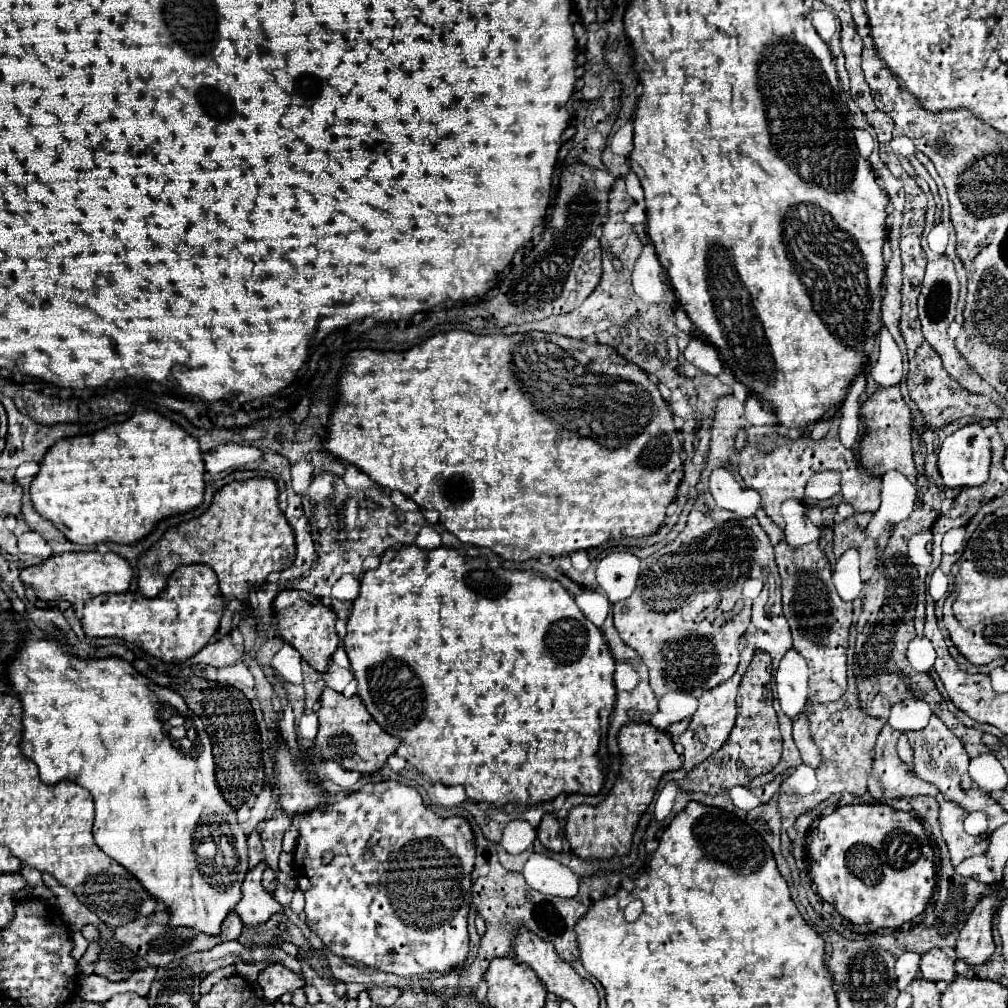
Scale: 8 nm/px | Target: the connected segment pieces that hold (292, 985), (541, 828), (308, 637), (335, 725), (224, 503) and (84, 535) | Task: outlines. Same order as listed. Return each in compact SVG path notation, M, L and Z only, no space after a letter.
M268 965L258 975L258 985L262 987L262 999L266 1003L274 1003L284 993L292 993L296 989L302 989L306 983L302 977L298 977L294 971L290 971L284 965Z
M546 813L542 817L542 823L538 825L538 841L550 851L562 851L564 831L562 831L560 821L552 813Z
M280 591L274 599L274 611L276 611L276 621L278 621L278 631L286 643L290 643L294 649L300 651L302 659L310 663L318 673L326 671L328 659L336 651L340 639L334 629L336 623L336 613L322 605L322 601L306 591Z
M324 689L320 697L322 709L318 711L320 729L314 739L318 753L322 753L326 759L338 761L344 769L358 771L358 773L376 773L386 765L386 759L396 753L400 739L388 735L378 727L378 723L372 719L372 715L366 711L360 697L344 697L342 693L336 693L334 689Z
M270 477L232 481L214 495L206 513L170 529L138 559L138 591L144 597L156 597L166 589L166 581L176 567L202 563L214 569L226 599L238 599L248 605L250 589L264 585L270 573L288 569L294 563L294 555L294 529L278 507L276 481Z
M140 409L124 423L110 425L88 437L78 435L60 439L50 447L40 465L40 473L32 481L30 497L36 511L50 519L72 543L134 545L150 535L162 519L190 513L204 503L204 473L206 469L198 441L158 411Z

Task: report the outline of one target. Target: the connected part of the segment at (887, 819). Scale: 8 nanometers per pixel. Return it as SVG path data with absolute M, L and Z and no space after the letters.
M884 803L836 807L830 815L818 819L818 827L812 831L810 853L810 869L818 895L856 925L868 925L872 929L898 929L918 917L932 899L936 883L934 851L922 823L912 813L892 809Z

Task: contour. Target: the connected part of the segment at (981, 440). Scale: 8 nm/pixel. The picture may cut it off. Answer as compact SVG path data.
M978 423L966 425L946 437L942 443L942 449L938 453L938 467L944 483L948 487L970 487L970 485L982 485L988 479L990 469L990 457L992 457L992 445L990 437L986 437L984 427Z

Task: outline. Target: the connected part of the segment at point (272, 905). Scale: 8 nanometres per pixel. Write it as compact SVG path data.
M266 863L256 865L248 871L242 883L242 899L236 905L236 915L240 915L244 927L264 925L274 913L282 911L280 903L262 887L262 871Z

